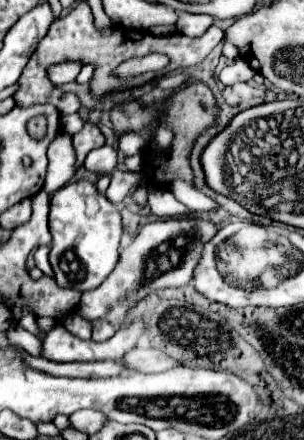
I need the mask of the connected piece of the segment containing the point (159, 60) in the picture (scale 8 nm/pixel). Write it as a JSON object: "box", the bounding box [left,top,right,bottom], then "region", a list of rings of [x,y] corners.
{"box":[113,54,169,78],"region":[[[149,54],[143,58],[135,58],[135,60],[125,60],[125,64],[113,70],[113,74],[119,78],[131,78],[131,76],[139,76],[145,72],[161,70],[167,64],[169,64],[169,58],[165,54]]]}

